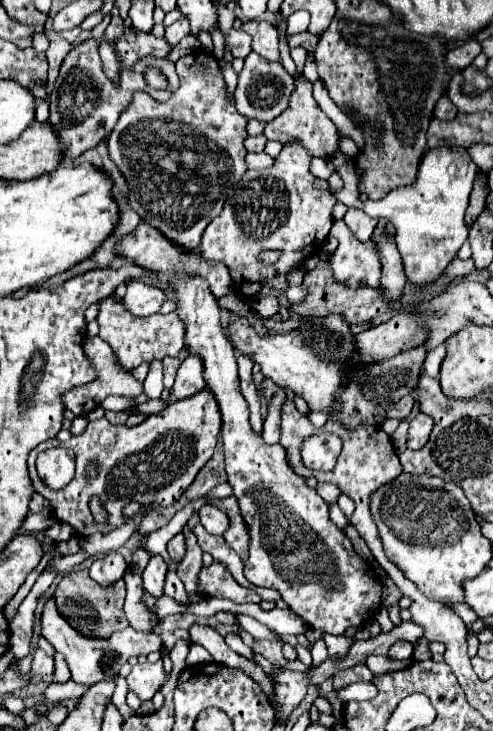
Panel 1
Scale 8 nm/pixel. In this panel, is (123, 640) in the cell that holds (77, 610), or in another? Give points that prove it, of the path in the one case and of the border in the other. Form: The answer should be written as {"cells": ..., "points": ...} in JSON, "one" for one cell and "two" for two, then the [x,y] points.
{"cells":"two","points":[[54,597],[58,613],[69,623],[71,628],[74,628],[78,633],[86,637],[110,638],[115,632],[124,630],[129,626]]}

